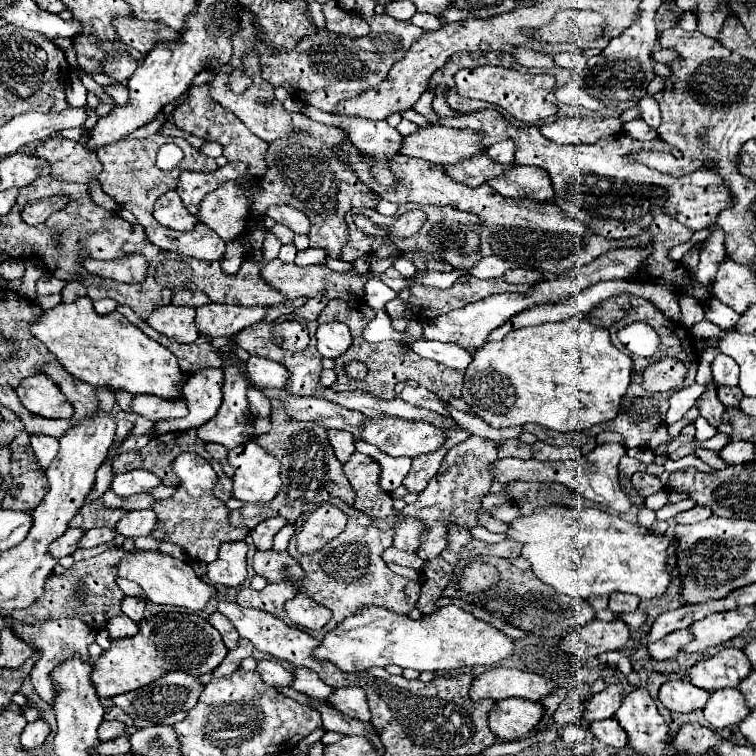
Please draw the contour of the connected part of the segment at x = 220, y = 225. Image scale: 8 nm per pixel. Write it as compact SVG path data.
M226 181L223 186L207 194L199 204L199 222L213 228L223 240L239 236L247 228L249 206L241 188L235 181Z

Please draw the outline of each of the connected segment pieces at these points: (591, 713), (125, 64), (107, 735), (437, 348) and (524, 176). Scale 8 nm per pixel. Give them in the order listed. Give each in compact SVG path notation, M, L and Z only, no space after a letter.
M609 684L603 692L593 696L589 706L585 708L585 718L591 722L613 718L617 708L621 706L623 696L625 696L625 688L621 684Z
M111 54L105 60L105 74L115 78L117 82L125 84L127 82L127 74L135 72L135 58L127 56L127 54Z
M103 722L101 724L101 728L99 728L99 740L101 742L109 742L109 740L115 740L115 738L119 738L121 734L123 734L123 728L125 728L125 724L123 722Z
M419 340L411 348L423 358L431 358L435 362L441 362L441 364L445 364L449 368L457 368L457 370L465 370L473 358L473 354L469 350L461 348L459 344L449 344L449 342Z
M515 166L503 176L489 180L489 186L495 188L501 196L513 200L537 200L551 202L555 192L551 188L549 174L537 166Z

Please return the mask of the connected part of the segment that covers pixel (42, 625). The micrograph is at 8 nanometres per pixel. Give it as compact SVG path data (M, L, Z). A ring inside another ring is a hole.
M5 618L5 622L7 622L7 624L17 632L17 636L21 636L33 650L41 652L41 658L37 660L37 672L31 672L29 678L31 678L31 684L33 684L35 692L37 692L47 704L55 704L57 692L55 692L55 682L51 680L53 668L55 668L57 664L69 660L69 658L75 656L75 654L79 654L85 662L89 662L91 656L89 656L89 650L87 650L87 648L89 648L89 644L95 642L95 634L97 634L97 632L93 632L87 624L83 624L83 622L77 620L77 618L47 620L47 622L37 622L37 624L33 624L33 626L29 626L29 624L19 624L19 622L13 620L13 618Z

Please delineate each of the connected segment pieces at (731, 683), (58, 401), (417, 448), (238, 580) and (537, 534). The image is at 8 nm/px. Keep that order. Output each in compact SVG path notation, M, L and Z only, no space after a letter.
M725 648L713 658L691 666L687 676L693 686L715 692L719 688L739 688L751 670L753 668L743 650Z
M35 374L17 386L17 396L23 402L23 406L29 412L35 412L43 418L71 418L73 406L69 406L69 400L65 394L49 380L49 376Z
M369 418L363 424L361 438L389 456L407 458L435 452L445 444L445 434L435 426L397 418Z
M245 540L221 544L217 560L207 566L207 578L211 584L223 584L231 588L241 586L247 578L247 550L249 548Z
M541 508L535 510L535 514L531 516L521 516L511 522L507 538L513 538L523 546L523 556L531 562L531 570L535 572L535 576L553 586L559 594L583 600L591 596L609 596L611 592L629 592L637 594L639 598L659 598L671 584L671 574L667 570L669 536L653 528L643 528L637 522L627 522L619 516L611 516L599 508Z

